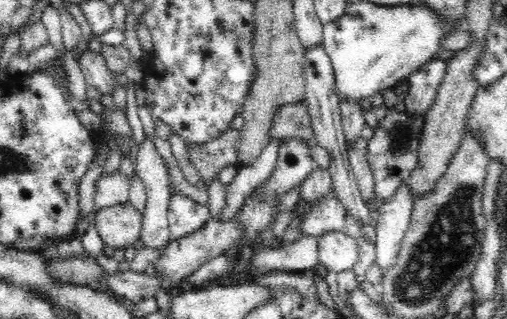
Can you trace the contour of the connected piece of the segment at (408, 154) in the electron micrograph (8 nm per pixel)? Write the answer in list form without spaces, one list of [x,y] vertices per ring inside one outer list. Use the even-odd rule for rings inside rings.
[[[403,108],[390,109],[386,115],[378,121],[376,127],[372,127],[373,137],[367,141],[366,159],[373,171],[375,201],[367,205],[370,212],[373,227],[377,226],[380,209],[388,199],[392,199],[392,193],[404,181],[416,167],[419,158],[422,128],[424,127],[424,115],[410,115]]]

